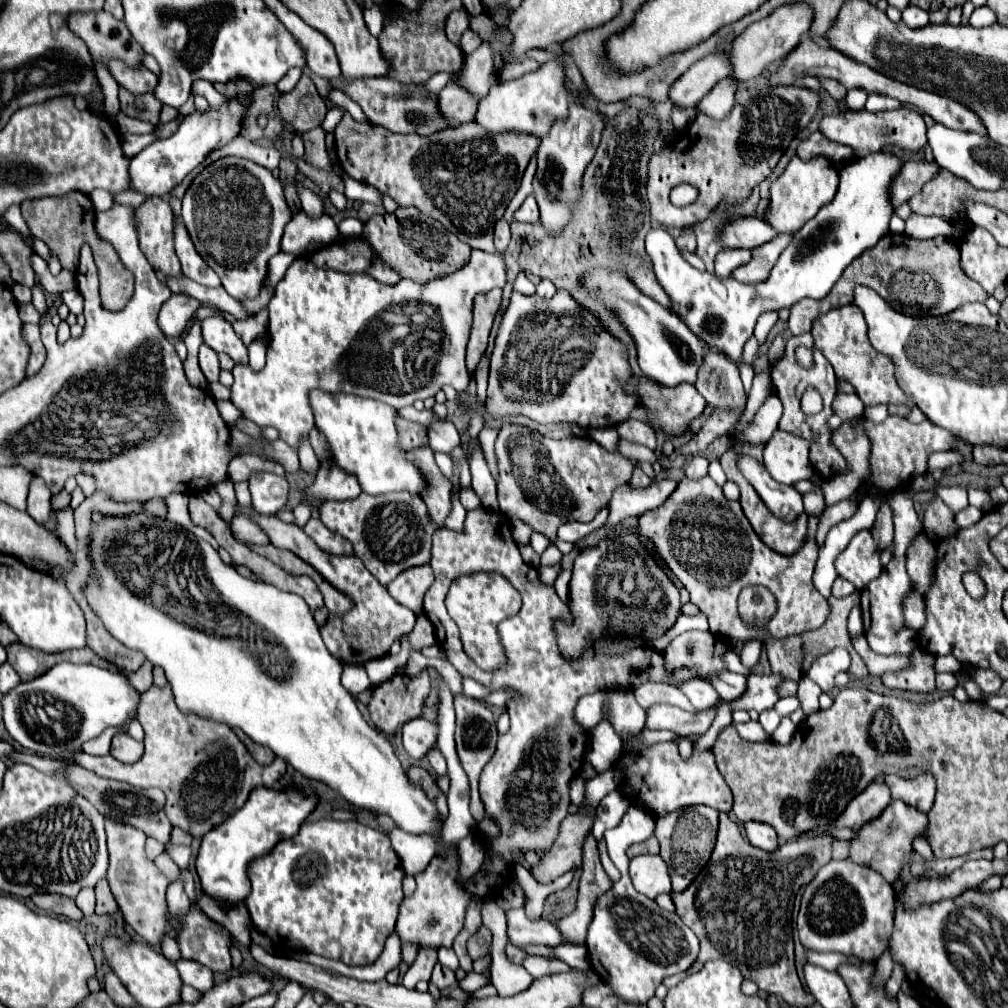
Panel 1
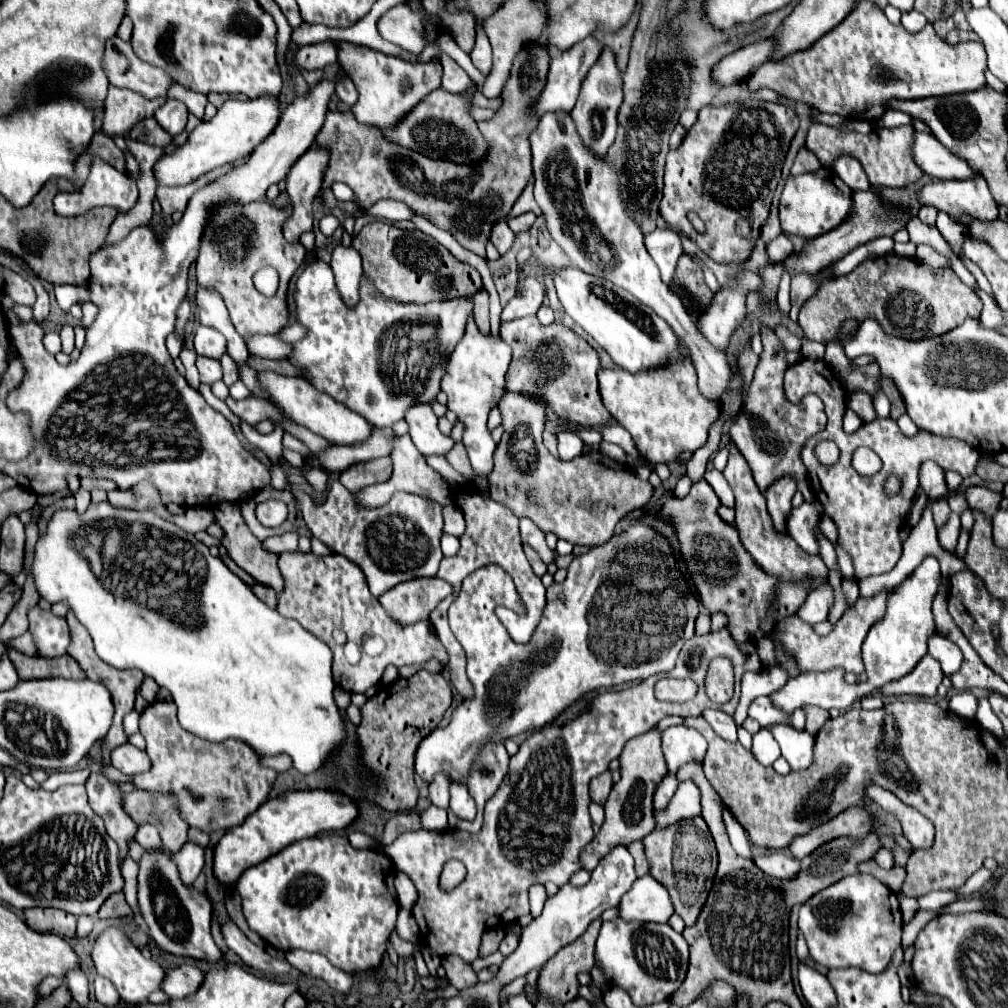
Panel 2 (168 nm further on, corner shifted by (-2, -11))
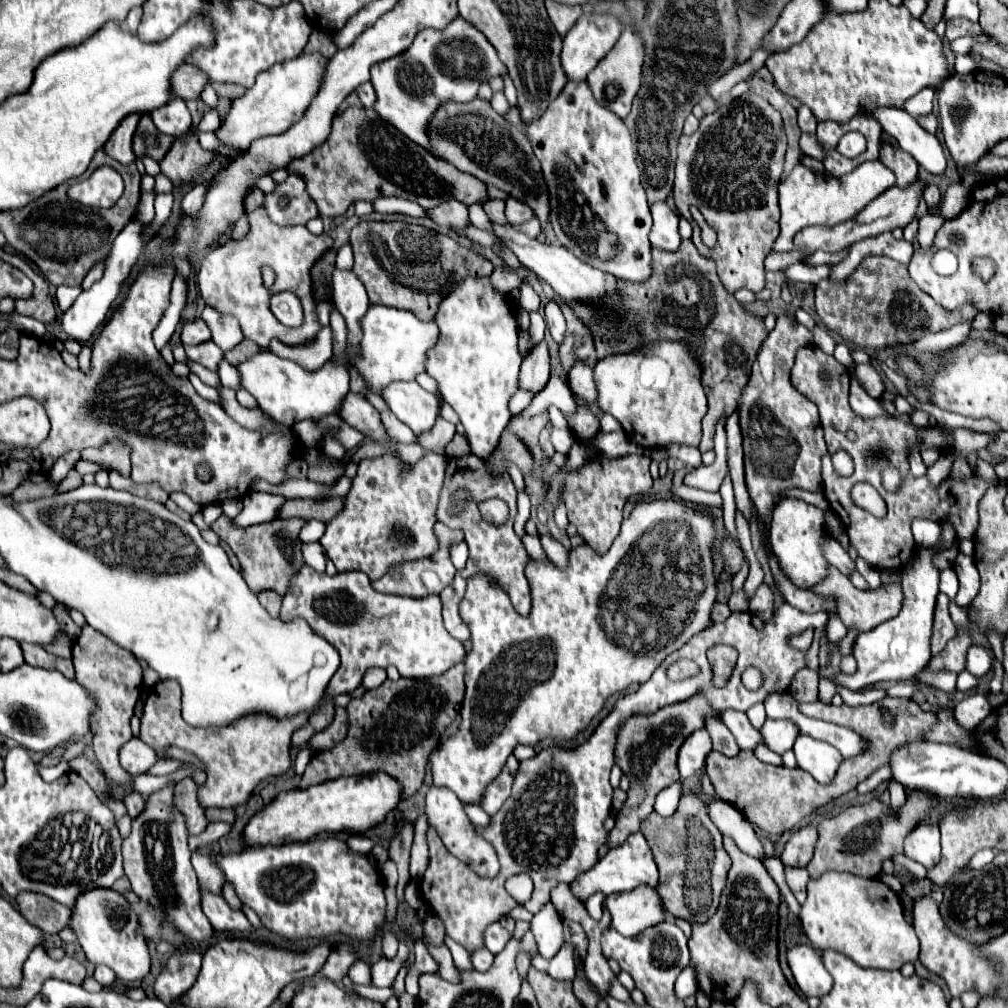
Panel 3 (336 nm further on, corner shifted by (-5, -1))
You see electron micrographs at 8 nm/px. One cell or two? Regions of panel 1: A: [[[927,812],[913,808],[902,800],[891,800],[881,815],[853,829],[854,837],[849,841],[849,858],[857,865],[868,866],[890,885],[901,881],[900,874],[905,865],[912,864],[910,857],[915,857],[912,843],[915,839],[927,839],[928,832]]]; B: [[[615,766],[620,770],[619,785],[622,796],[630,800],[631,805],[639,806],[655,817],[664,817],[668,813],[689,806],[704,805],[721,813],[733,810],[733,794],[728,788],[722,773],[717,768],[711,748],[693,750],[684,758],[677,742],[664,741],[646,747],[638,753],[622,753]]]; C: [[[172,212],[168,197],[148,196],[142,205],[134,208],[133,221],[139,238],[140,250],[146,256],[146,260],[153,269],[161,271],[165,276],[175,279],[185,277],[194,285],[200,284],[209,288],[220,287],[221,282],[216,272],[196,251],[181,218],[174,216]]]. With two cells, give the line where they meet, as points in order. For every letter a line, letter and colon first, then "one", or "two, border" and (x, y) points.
A: one
B: one
C: two, border (175, 216), (172, 219), (173, 247), (184, 276)

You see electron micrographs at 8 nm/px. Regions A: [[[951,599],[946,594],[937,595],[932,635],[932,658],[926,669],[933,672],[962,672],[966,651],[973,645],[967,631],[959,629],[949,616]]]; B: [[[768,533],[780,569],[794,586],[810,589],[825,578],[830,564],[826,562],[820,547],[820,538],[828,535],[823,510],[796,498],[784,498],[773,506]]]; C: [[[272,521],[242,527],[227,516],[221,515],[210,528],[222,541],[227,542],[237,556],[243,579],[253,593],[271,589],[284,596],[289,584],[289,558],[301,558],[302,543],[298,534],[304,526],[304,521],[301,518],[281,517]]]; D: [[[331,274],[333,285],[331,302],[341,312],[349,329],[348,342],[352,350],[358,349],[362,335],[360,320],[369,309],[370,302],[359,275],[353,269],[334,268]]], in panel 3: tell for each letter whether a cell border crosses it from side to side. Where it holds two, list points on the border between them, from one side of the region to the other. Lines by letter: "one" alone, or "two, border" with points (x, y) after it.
A: two, border (958, 628), (957, 635), (941, 651), (932, 655)
B: one
C: one
D: one

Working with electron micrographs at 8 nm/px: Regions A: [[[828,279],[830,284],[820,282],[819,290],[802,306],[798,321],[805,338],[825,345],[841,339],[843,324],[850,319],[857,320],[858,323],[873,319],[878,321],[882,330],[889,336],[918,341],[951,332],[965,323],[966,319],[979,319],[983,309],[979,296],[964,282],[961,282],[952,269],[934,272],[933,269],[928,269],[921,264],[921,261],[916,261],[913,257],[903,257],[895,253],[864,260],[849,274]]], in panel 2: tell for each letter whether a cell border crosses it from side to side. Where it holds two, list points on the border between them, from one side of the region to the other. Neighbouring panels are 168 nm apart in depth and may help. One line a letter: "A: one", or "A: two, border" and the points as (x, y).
A: one

